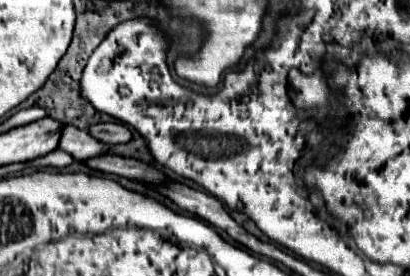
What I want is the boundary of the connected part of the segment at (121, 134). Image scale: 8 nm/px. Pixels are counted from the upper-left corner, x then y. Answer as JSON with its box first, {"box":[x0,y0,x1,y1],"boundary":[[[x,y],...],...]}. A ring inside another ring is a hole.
{"box":[87,123,131,145],"boundary":[[[99,123],[99,125],[91,125],[87,131],[93,139],[105,145],[119,145],[131,139],[131,131],[123,123]]]}

